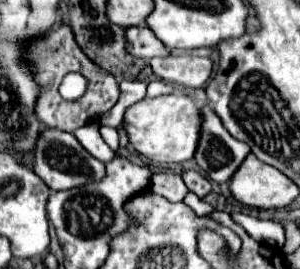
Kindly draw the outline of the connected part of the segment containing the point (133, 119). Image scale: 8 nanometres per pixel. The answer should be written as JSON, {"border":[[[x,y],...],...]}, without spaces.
{"border":[[[163,95],[155,99],[143,99],[135,105],[131,105],[125,111],[125,127],[129,141],[133,147],[149,157],[153,163],[183,163],[187,159],[193,159],[195,145],[199,145],[199,129],[201,129],[201,107],[193,103],[187,95]]]}

